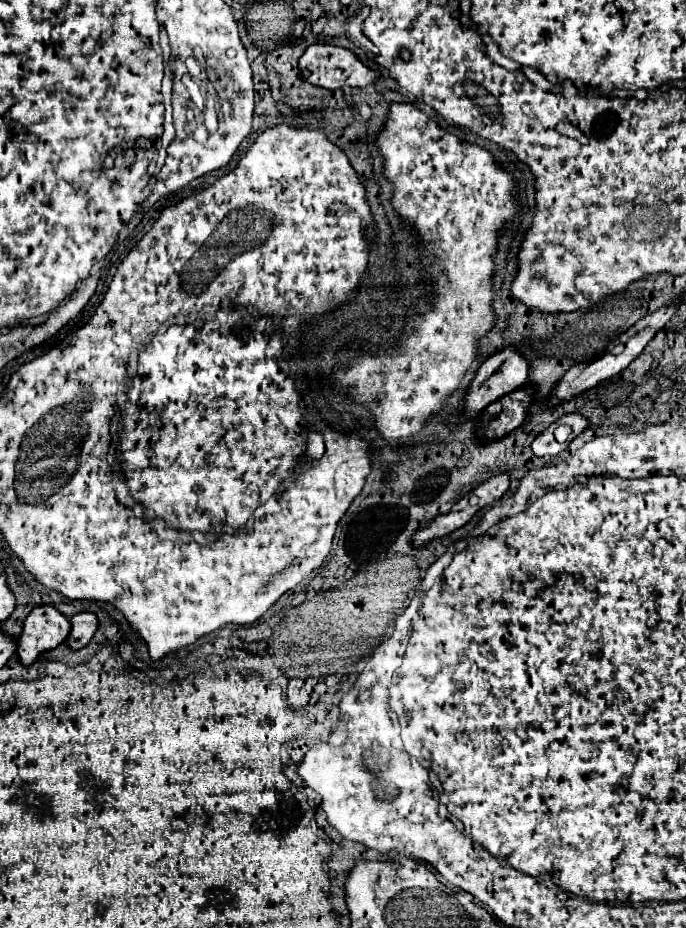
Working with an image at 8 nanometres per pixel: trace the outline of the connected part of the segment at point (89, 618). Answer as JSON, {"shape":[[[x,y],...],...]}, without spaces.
{"shape":[[[80,612],[80,614],[74,614],[70,618],[70,626],[72,626],[72,630],[68,634],[66,644],[72,650],[80,650],[94,636],[94,632],[98,628],[98,620],[96,620],[96,616],[92,612]]]}

